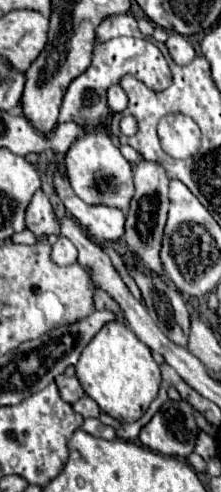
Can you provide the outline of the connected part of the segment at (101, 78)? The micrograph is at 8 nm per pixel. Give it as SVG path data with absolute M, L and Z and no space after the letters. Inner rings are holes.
M118 37L118 39L110 39L106 43L96 43L94 55L92 55L92 65L80 77L76 77L70 83L70 87L66 89L58 123L69 122L72 117L82 119L84 123L102 121L108 115L106 91L110 85L116 85L120 81L120 77L126 73L144 81L144 85L154 91L162 91L170 85L168 63L154 43L150 43L146 39L134 39L134 37Z

